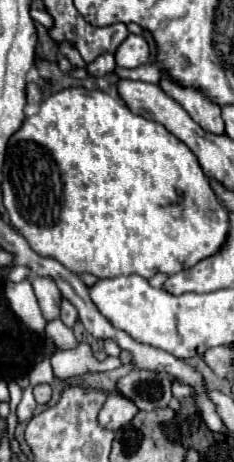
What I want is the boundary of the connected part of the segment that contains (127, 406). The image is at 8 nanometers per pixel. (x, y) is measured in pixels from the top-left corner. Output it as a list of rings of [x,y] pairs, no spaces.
[[[111,392],[105,406],[99,412],[99,424],[103,424],[103,428],[111,428],[111,430],[119,430],[123,428],[135,414],[139,412],[139,408],[135,406],[135,402],[127,396],[123,396],[121,392]]]

